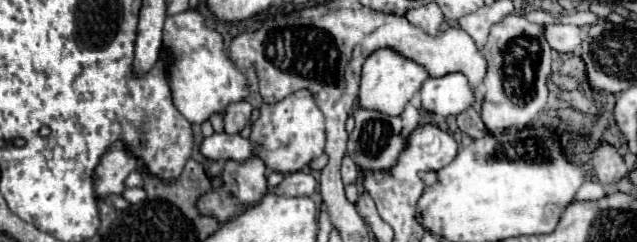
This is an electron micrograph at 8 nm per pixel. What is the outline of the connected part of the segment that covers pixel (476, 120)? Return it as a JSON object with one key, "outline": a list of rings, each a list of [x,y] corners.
{"outline":[[[469,108],[469,110],[461,112],[461,114],[457,116],[457,126],[459,126],[459,130],[461,130],[463,134],[471,136],[473,140],[489,134],[487,128],[485,128],[485,124],[483,124],[483,120],[481,120],[481,116],[475,112],[475,108]]]}

